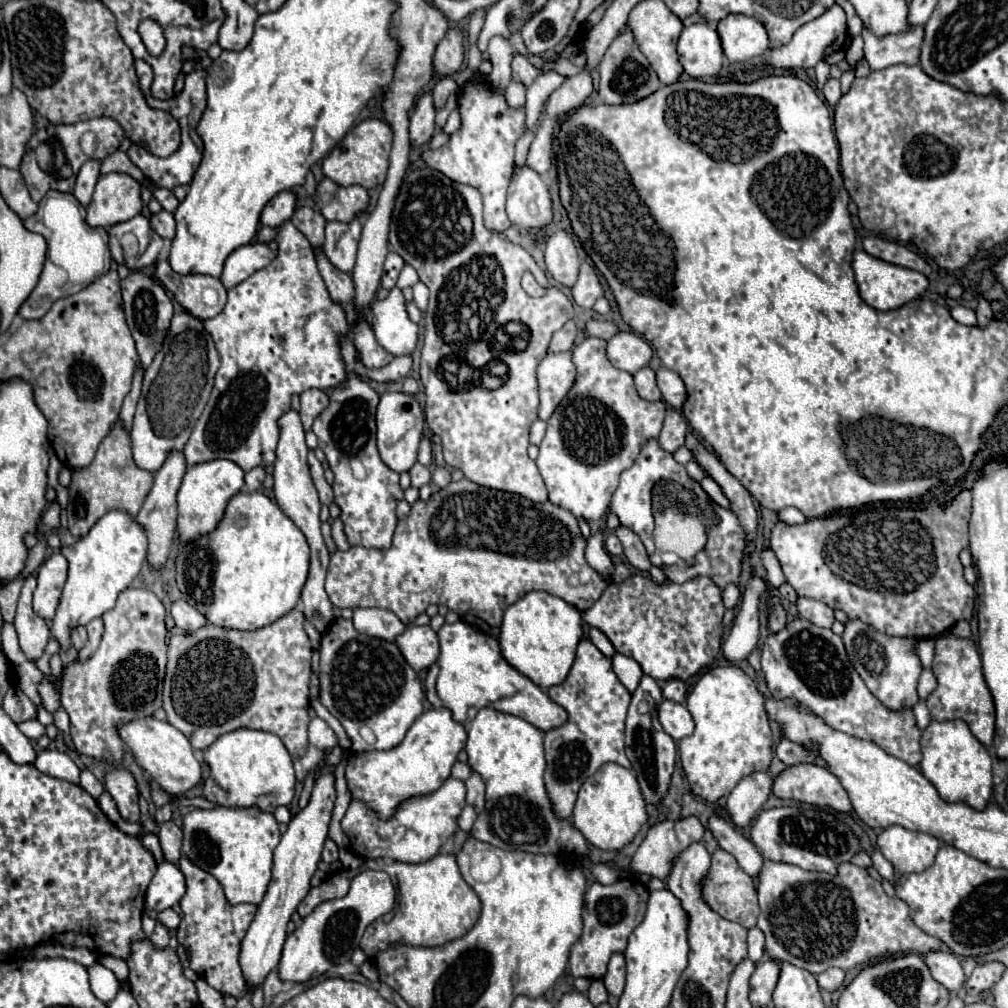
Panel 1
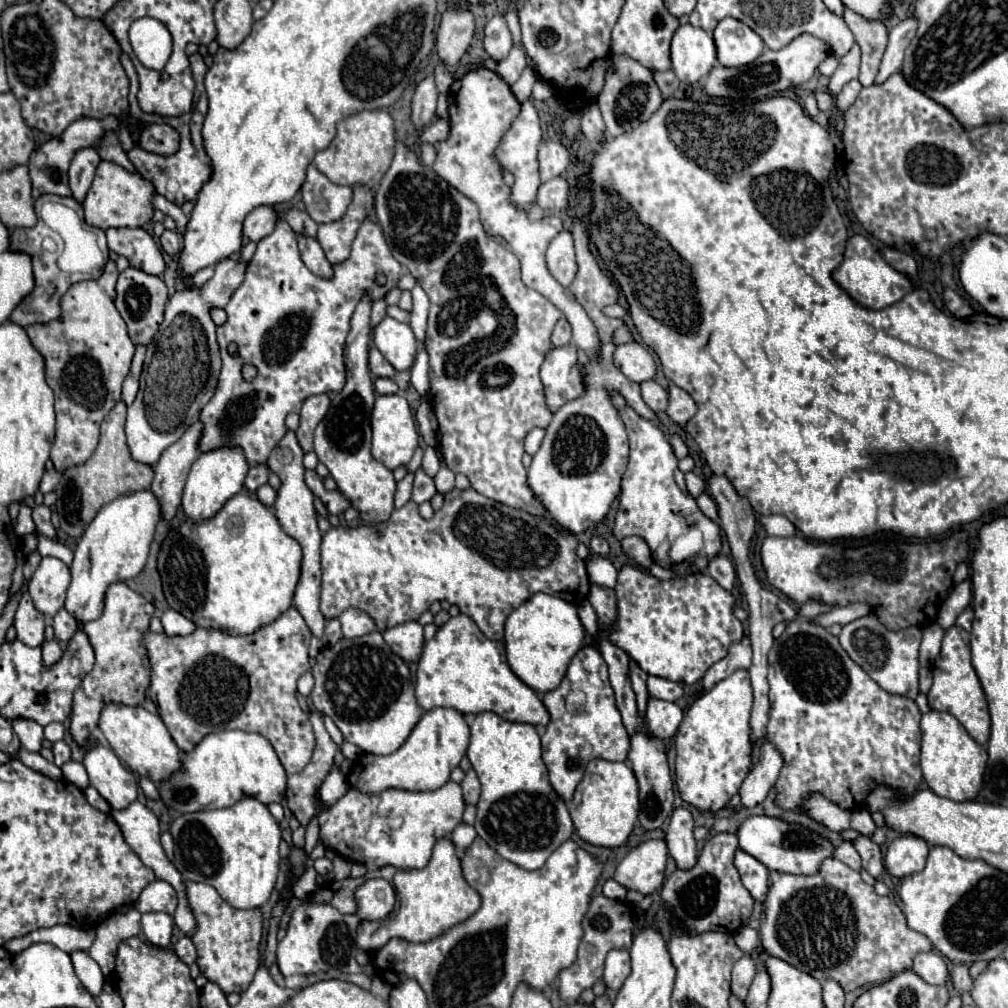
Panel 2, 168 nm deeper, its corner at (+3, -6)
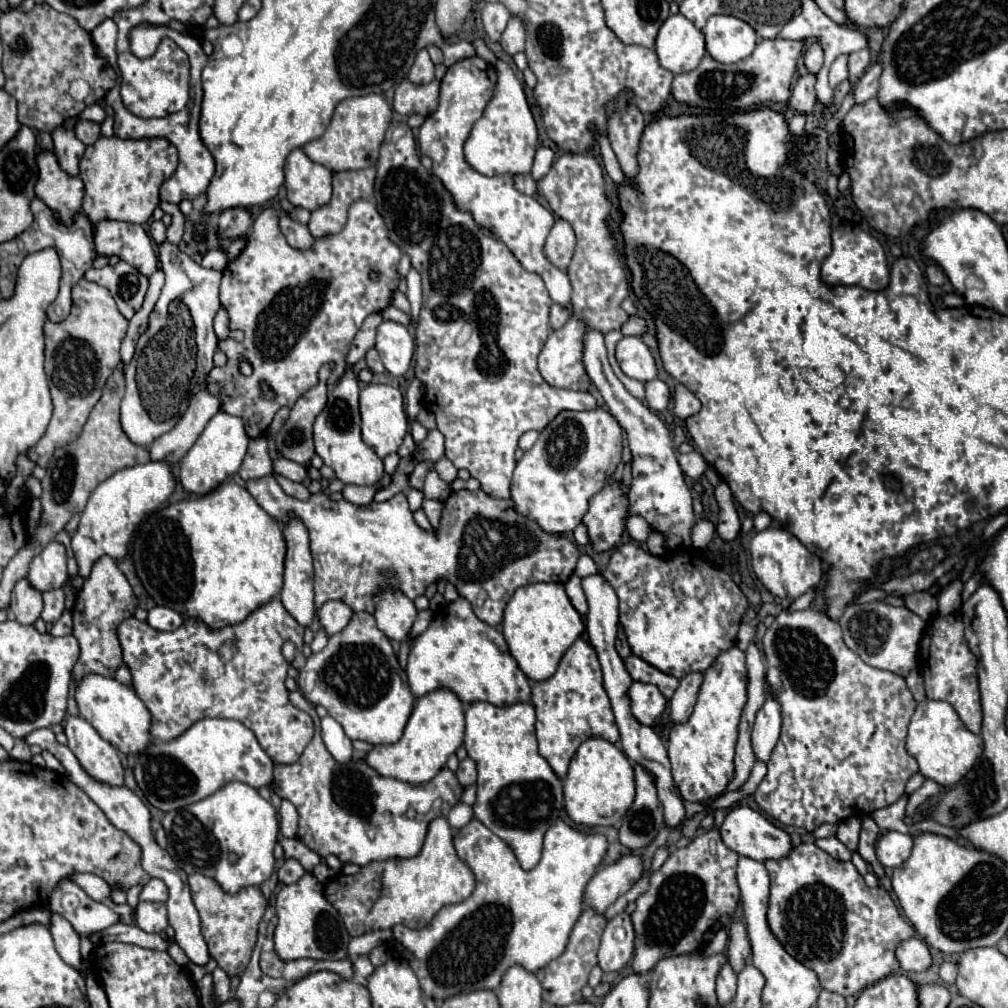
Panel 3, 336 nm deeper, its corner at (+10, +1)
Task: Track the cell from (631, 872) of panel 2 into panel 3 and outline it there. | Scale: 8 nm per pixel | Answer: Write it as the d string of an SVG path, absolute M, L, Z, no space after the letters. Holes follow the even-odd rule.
M623 855L619 861L601 867L585 887L583 903L593 907L597 913L615 903L617 897L627 893L635 881L643 875L643 859L639 855Z

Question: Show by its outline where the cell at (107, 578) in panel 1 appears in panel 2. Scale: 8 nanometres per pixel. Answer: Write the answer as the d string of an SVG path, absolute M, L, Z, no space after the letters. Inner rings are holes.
M138 490L118 496L100 508L96 518L84 530L70 566L72 582L66 596L66 610L76 620L90 622L92 618L98 618L108 584L134 578L144 568L156 525L161 518L162 508L152 490Z

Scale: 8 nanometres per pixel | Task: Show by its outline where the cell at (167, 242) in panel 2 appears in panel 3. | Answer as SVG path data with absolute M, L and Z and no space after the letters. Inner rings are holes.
M167 239L157 247L157 251L159 251L159 261L163 265L163 273L165 273L165 287L157 299L155 309L151 311L147 331L137 341L135 357L125 371L127 389L121 401L121 427L131 439L131 443L141 445L141 447L149 447L157 437L171 431L177 425L177 421L183 417L191 395L201 389L201 377L205 377L207 371L213 367L213 353L217 347L217 335L213 331L213 317L221 307L219 283L221 283L223 271L201 267L191 257L177 251L177 245L169 243Z

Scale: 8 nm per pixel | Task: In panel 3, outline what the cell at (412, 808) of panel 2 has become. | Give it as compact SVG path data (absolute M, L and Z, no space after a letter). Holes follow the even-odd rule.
M301 691L289 693L289 699L295 707L311 715L315 735L297 763L275 765L271 789L297 807L299 841L321 857L337 855L341 863L367 865L373 861L415 857L423 847L429 823L435 817L445 817L461 799L463 787L457 783L455 773L443 767L431 781L411 785L393 777L381 777L363 759L339 765L321 739L315 705ZM369 823L377 825L375 839L365 835Z

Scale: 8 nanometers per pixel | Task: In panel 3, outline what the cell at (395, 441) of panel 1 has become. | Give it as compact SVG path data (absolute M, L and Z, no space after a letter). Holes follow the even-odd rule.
M369 383L361 389L361 419L363 419L363 441L383 459L389 453L395 453L403 443L407 433L407 417L403 409L403 395L397 387Z

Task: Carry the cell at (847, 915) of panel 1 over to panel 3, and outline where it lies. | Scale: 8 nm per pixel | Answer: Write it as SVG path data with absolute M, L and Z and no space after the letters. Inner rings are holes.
M801 843L787 857L765 861L765 867L771 875L771 897L767 909L769 929L785 951L789 951L789 955L817 973L823 989L847 997L899 971L895 949L901 941L913 937L915 929L901 917L895 901L885 889L871 889L865 885L851 861L837 861L821 851L815 843Z

